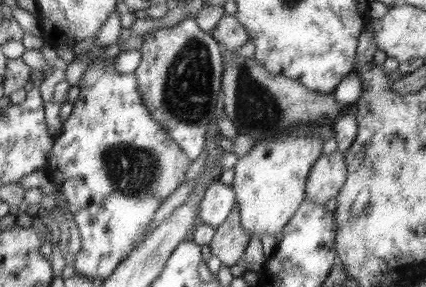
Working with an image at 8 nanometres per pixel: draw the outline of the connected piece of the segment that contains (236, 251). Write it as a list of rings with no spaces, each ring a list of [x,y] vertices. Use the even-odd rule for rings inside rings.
[[[235,204],[225,223],[216,229],[215,236],[209,244],[211,255],[217,256],[223,266],[234,266],[243,260],[250,239],[251,233],[247,233],[241,227],[239,207]]]

